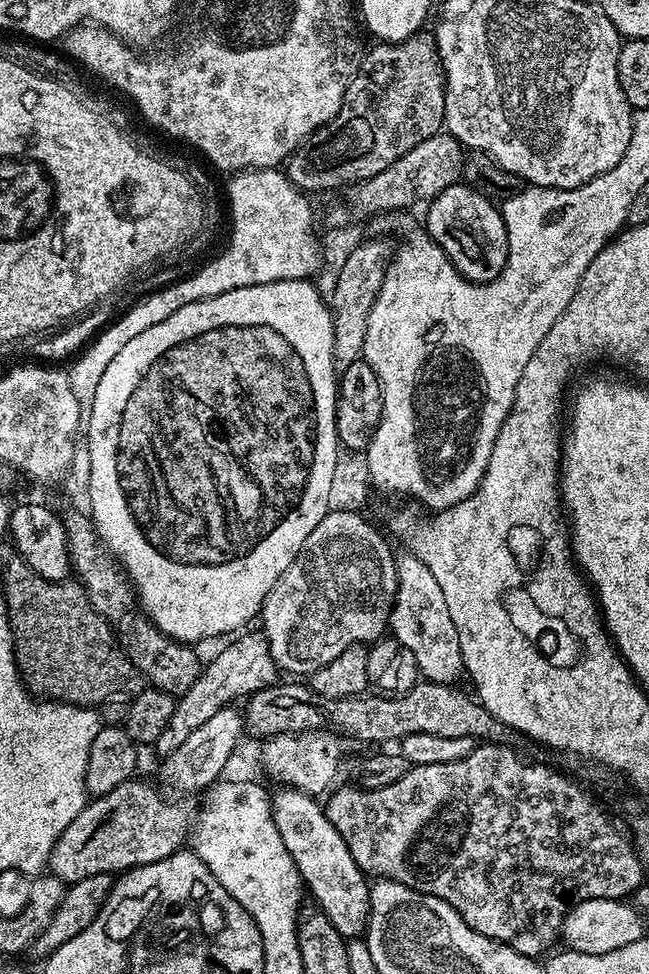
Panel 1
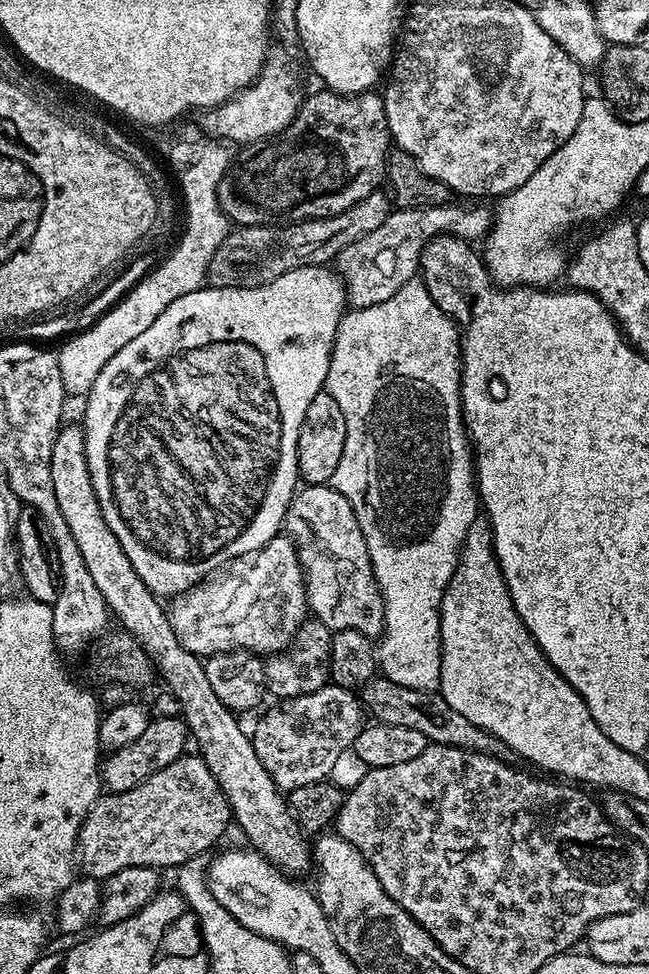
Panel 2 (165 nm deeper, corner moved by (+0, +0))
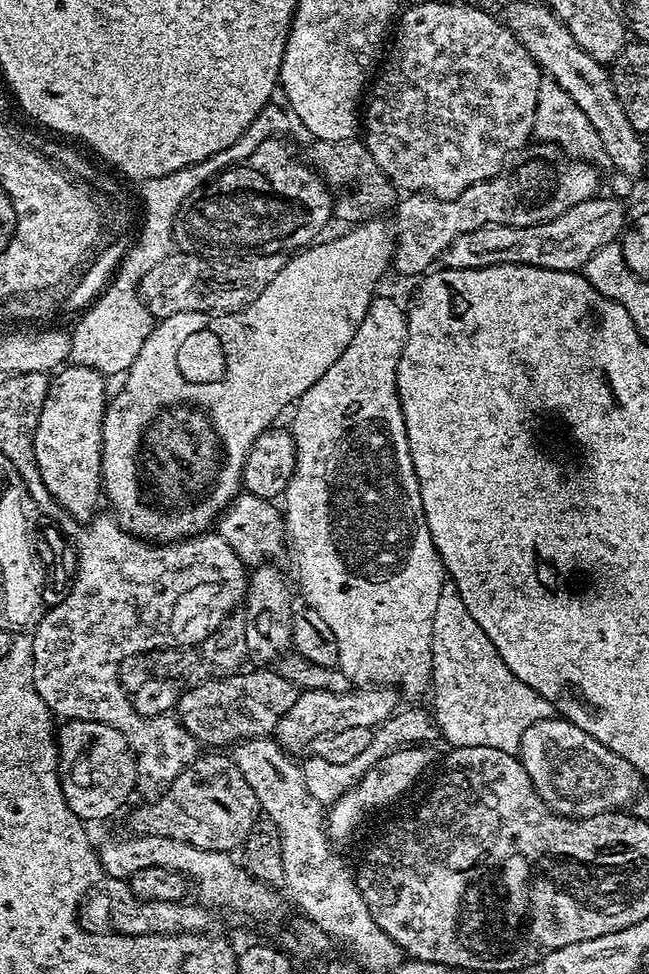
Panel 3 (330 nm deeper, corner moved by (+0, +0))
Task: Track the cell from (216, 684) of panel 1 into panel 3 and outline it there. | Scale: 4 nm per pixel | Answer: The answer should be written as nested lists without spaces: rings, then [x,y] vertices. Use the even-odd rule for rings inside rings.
[[[64,720],[58,728],[59,783],[75,819],[108,820],[128,800],[138,784],[136,753],[114,726],[93,720]]]

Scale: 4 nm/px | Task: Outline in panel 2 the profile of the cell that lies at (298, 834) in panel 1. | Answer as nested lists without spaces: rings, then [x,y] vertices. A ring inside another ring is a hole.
[[[61,427],[56,436],[52,451],[52,485],[54,496],[58,498],[58,510],[62,510],[66,526],[70,526],[70,534],[82,554],[82,562],[86,562],[86,570],[90,570],[90,578],[94,578],[94,586],[98,586],[98,594],[102,594],[109,613],[120,619],[119,627],[130,633],[144,647],[146,654],[150,654],[159,679],[168,683],[165,684],[167,691],[179,702],[191,739],[194,744],[196,740],[200,747],[197,748],[198,755],[206,762],[210,774],[214,774],[232,808],[235,827],[237,824],[244,831],[255,851],[285,873],[300,874],[296,872],[304,872],[307,868],[309,871],[314,852],[297,814],[289,807],[285,793],[276,787],[266,766],[262,766],[251,735],[246,728],[244,732],[243,726],[236,721],[237,713],[214,694],[206,678],[205,661],[182,644],[165,605],[163,608],[156,593],[148,589],[142,578],[138,578],[138,570],[134,570],[130,558],[126,558],[122,542],[118,542],[114,530],[110,530],[106,523],[84,453],[83,427]]]

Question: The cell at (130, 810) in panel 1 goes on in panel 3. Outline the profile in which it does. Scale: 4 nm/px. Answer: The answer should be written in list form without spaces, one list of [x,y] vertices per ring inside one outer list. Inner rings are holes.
[[[216,750],[209,752],[212,752],[209,756],[197,755],[166,785],[157,800],[142,805],[133,814],[133,833],[178,838],[202,850],[219,852],[232,852],[243,845],[254,822],[261,819],[260,803],[231,755],[219,756]]]

